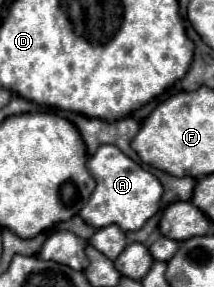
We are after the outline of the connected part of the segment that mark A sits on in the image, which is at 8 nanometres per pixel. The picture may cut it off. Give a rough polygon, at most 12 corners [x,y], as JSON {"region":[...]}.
{"region":[[117,146],[87,168],[97,186],[79,212],[93,228],[139,230],[163,186]]}

